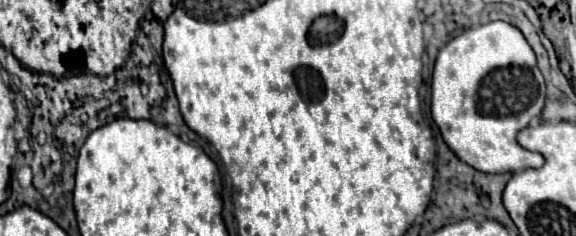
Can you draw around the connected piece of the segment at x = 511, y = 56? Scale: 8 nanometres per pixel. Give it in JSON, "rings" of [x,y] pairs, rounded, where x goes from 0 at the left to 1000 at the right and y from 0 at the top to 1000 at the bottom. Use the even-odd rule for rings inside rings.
{"rings":[[[854,89],[813,123],[809,140],[774,182],[757,242],[750,309],[750,504],[760,530],[771,606],[788,640],[788,657],[837,733],[892,733],[938,708],[944,691],[938,648],[913,640],[896,597],[896,564],[910,547],[924,496],[938,487],[944,411],[948,360],[938,292],[931,284],[931,233],[924,199],[903,123],[875,89]]]}

